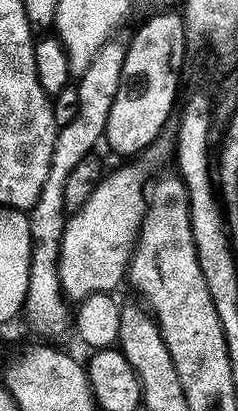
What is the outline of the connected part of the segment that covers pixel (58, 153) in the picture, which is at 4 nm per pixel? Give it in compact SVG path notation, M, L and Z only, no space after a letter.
M112 37L108 43L101 46L89 63L89 67L78 76L77 79L77 117L69 121L69 125L58 128L53 141L53 161L49 165L49 177L45 177L45 185L41 189L41 197L31 206L27 223L27 231L31 234L31 260L27 263L27 296L23 299L23 311L27 314L27 323L40 335L43 341L59 341L67 330L73 327L73 311L69 306L61 289L61 277L59 276L59 243L63 240L63 230L69 218L69 212L65 209L65 177L69 172L89 154L96 150L98 143L104 142L109 121L109 109L113 109L113 97L117 97L117 89L121 85L121 65L125 65L125 53L127 43Z

